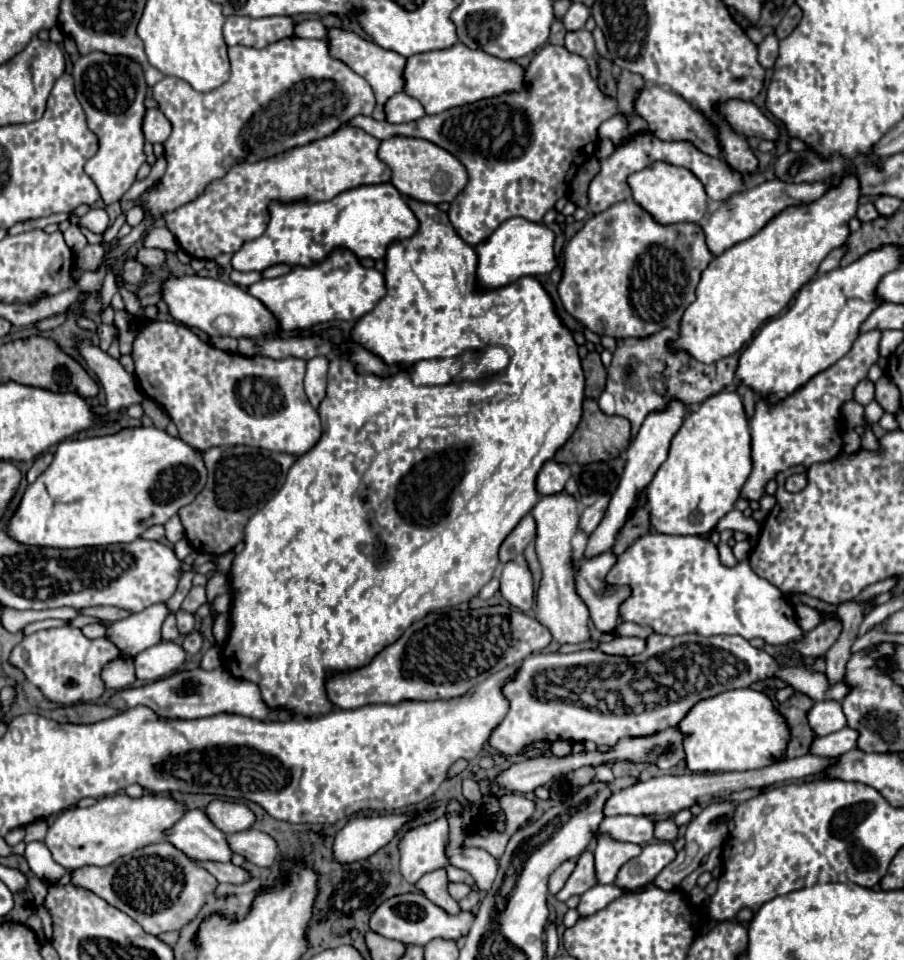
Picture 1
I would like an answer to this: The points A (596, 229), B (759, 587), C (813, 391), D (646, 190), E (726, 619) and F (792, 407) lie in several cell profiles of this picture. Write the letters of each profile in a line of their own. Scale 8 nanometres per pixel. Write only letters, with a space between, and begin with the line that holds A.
A
B E
C F
D

